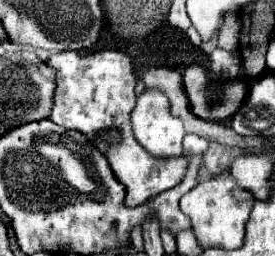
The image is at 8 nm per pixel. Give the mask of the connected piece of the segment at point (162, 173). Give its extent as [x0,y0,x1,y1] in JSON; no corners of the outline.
[47,49,187,207]

